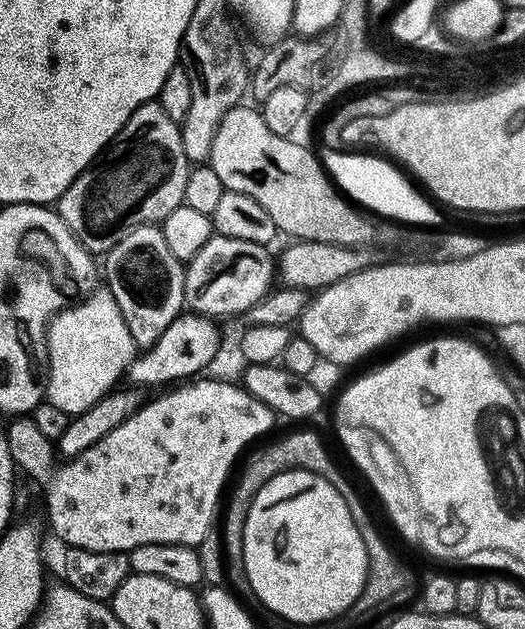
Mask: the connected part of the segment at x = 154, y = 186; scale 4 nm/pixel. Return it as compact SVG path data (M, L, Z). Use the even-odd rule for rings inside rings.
M157 100L144 103L135 113L130 116L128 123L123 129L118 132L116 140L95 160L93 165L90 165L73 181L70 186L59 195L56 202L56 211L60 215L60 219L64 219L64 223L72 231L72 235L76 235L76 239L83 245L89 253L95 255L106 255L110 249L116 247L118 243L130 232L135 231L141 225L157 226L168 215L172 215L172 211L176 211L179 205L183 204L185 199L185 184L188 183L189 175L192 170L191 162L186 160L184 155L184 147L182 146L182 131L177 120L173 121L170 118L170 113L164 106L158 105Z

